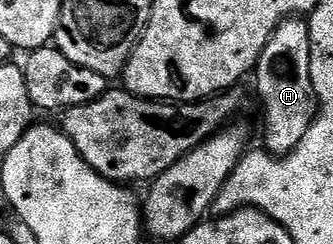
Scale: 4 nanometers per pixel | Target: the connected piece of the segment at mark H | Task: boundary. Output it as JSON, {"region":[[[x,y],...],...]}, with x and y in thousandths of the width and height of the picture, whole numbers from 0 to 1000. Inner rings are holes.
{"region":[[[919,70],[856,74],[826,119],[796,213],[772,246],[760,291],[766,369],[802,471],[790,484],[790,582],[805,631],[874,631],[916,574],[916,549],[940,508],[952,422],[934,324],[934,152]]]}

